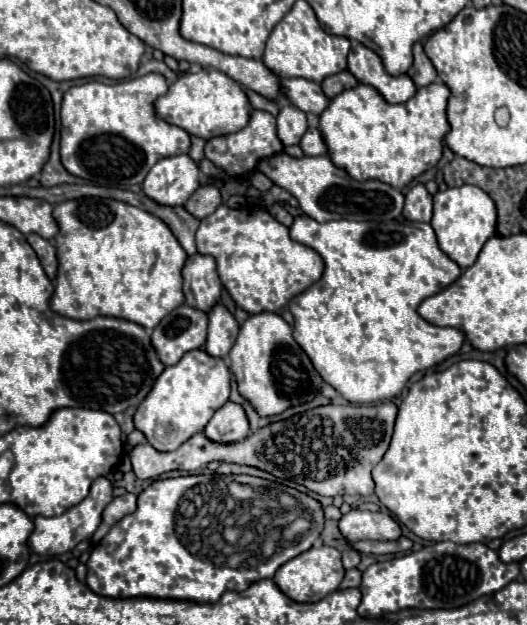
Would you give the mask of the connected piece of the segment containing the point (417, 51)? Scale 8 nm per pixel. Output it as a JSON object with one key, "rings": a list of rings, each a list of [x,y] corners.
{"rings":[[[422,43],[414,45],[414,65],[408,71],[408,75],[412,77],[412,81],[418,87],[424,87],[424,85],[430,85],[432,81],[436,81],[436,69],[434,69],[432,61],[426,57]]]}

